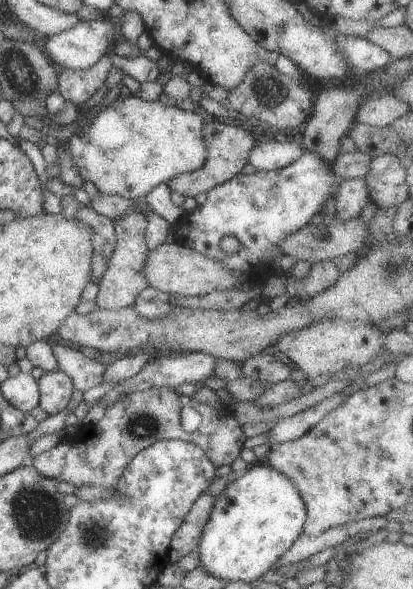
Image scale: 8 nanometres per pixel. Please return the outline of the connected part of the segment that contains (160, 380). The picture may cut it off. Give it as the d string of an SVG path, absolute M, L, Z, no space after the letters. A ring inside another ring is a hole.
M175 353L171 355L161 354L147 362L146 366L136 375L127 378L125 381L119 382L113 390L109 390L107 394L103 394L97 402L87 404L84 400L79 404L79 408L75 411L75 417L83 420L83 414L87 414L89 410L99 404L104 404L106 407L111 407L120 397L126 396L128 393L136 391L145 391L149 388L171 388L178 387L184 383L202 384L206 378L214 376L216 369L216 360L204 353Z

